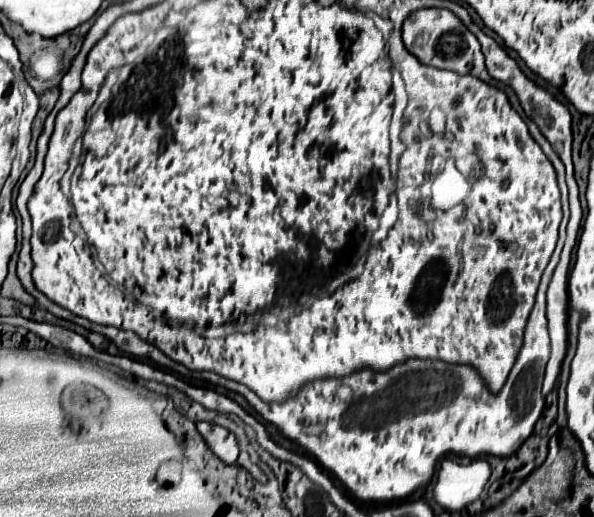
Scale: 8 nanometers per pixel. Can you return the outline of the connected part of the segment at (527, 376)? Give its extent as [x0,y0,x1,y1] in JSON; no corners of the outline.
[193,127,570,501]

